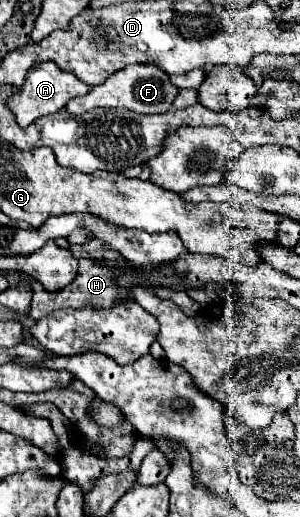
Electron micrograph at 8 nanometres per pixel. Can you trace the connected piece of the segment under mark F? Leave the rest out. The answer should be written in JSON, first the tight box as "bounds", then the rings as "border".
{"bounds":[67,63,177,117],"border":[[[135,63],[135,65],[129,65],[121,71],[117,71],[115,75],[109,75],[107,81],[101,85],[95,85],[91,89],[91,93],[71,99],[71,103],[67,103],[67,111],[75,117],[83,115],[95,107],[111,107],[111,109],[125,107],[135,113],[165,113],[171,109],[175,95],[177,95],[177,87],[171,85],[167,73],[163,73],[155,65]]]}

